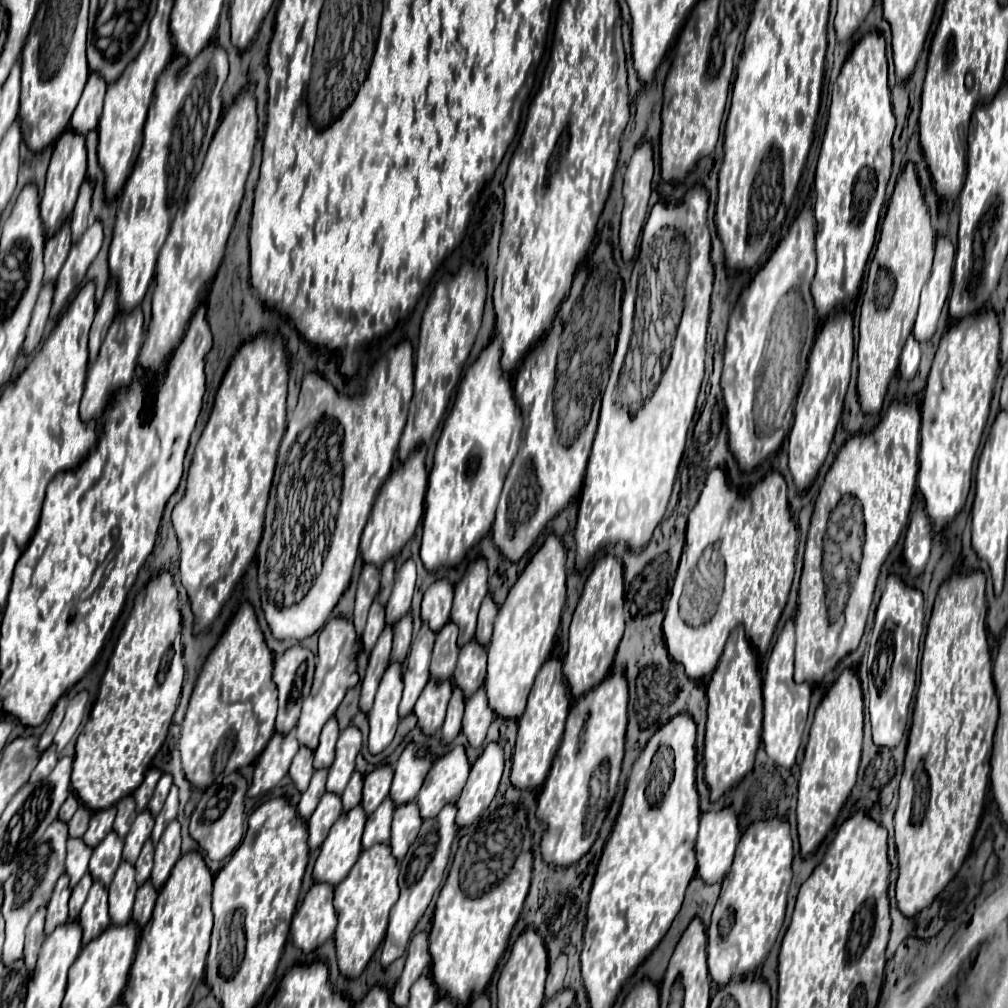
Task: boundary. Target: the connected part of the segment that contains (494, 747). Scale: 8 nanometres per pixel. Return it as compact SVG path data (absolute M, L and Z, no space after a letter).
M495 742L487 744L485 752L473 764L469 780L457 800L457 826L471 826L491 804L497 794L503 774L503 748Z

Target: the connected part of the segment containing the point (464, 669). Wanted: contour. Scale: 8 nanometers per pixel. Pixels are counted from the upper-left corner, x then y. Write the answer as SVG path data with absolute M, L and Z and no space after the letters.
M477 640L465 644L459 652L457 668L453 674L453 684L463 692L463 698L471 698L487 676L487 648Z

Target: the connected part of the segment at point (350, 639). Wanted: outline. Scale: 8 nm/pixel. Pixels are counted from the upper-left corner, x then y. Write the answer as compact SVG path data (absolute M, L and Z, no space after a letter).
M335 616L331 618L325 628L319 634L319 656L317 656L317 668L315 668L315 680L311 688L311 696L303 702L303 712L297 724L297 738L303 746L315 750L319 746L319 734L325 722L335 714L337 706L341 704L347 688L355 686L359 682L359 676L355 672L355 652L361 648L357 642L357 634L353 624L343 618Z

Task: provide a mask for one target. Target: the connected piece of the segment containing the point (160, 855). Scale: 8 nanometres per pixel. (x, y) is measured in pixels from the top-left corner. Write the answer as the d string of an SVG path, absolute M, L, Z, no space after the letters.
M173 820L165 828L159 844L155 846L155 866L151 872L151 882L157 890L161 890L161 886L167 882L179 858L181 858L181 834L179 834L179 822Z

